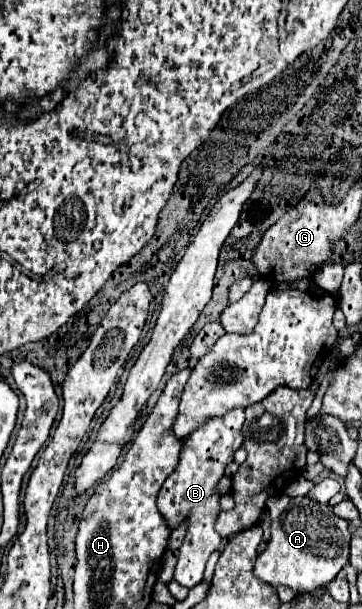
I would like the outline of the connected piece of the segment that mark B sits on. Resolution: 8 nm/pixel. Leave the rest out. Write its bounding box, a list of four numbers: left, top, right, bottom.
[157,409,245,587]

